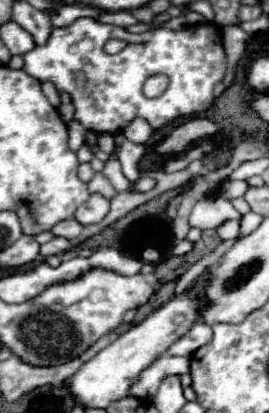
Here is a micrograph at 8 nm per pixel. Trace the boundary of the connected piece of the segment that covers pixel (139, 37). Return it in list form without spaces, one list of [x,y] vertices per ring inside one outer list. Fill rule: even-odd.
[[[79,18],[71,26],[53,28],[47,44],[35,46],[23,56],[23,70],[39,82],[51,82],[59,94],[67,94],[75,106],[75,120],[81,122],[89,132],[97,134],[121,134],[135,118],[147,120],[155,130],[163,128],[173,120],[185,120],[193,114],[205,112],[213,104],[213,86],[219,84],[227,72],[227,54],[221,44],[221,28],[213,22],[187,24],[181,30],[155,28],[141,34],[127,32],[113,24],[103,24],[95,18]],[[107,40],[123,40],[127,46],[117,54],[103,50]],[[149,74],[165,74],[169,78],[167,90],[159,98],[145,98],[143,82]]]

